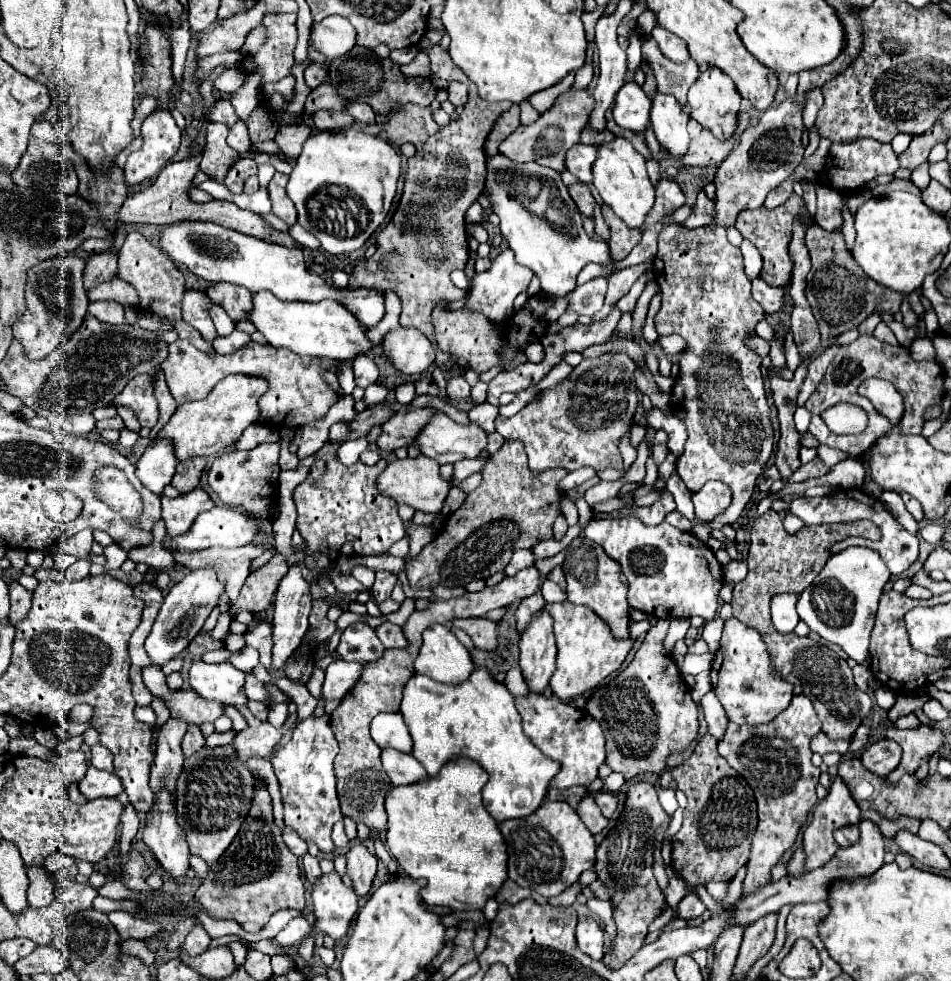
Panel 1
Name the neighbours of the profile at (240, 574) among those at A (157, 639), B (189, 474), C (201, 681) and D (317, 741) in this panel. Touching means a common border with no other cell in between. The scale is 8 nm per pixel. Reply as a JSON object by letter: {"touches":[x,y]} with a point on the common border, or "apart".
{"A":{"touches":[214,571]},"B":"apart","C":"apart","D":"apart"}

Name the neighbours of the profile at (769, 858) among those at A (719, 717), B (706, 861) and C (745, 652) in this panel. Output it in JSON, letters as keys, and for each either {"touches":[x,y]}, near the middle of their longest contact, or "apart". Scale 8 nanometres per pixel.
{"A":{"touches":[725,731]},"B":{"touches":[751,790]},"C":{"touches":[763,723]}}

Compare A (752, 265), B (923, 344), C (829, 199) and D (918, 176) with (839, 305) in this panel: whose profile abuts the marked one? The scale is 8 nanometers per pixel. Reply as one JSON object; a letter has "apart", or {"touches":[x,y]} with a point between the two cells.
{"A":"apart","B":"apart","C":{"touches":[825,227]},"D":"apart"}

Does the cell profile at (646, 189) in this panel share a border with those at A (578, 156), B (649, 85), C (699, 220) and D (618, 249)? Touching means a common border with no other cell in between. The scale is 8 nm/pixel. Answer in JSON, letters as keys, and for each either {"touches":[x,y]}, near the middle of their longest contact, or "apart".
{"A":{"touches":[593,163]},"B":"apart","C":"apart","D":{"touches":[621,218]}}

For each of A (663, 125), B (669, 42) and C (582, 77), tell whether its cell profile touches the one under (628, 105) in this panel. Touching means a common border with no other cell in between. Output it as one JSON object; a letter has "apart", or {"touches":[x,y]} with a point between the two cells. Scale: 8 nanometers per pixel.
{"A":{"touches":[649,112]},"B":"apart","C":"apart"}

